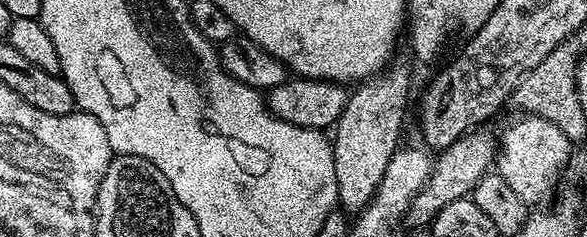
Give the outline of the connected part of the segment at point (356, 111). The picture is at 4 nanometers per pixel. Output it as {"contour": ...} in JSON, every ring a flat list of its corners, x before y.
{"contour":[[392,62,390,66,358,84,348,94,347,104,333,128,333,169,337,173,338,206,347,213,358,213,366,209,377,193,385,177,385,168,393,153,399,150,403,135,403,118,407,115,407,98,411,95,411,71,403,63]]}

